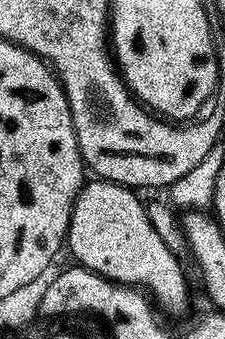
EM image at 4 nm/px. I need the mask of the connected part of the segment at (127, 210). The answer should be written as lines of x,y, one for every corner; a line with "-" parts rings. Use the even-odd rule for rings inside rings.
87,180
74,200
68,234
68,249
70,245
73,260
85,269
104,275
110,281
119,281
122,285
132,285
145,291
161,310
167,309
170,313
184,312
190,301
190,289
186,286
182,265
175,253
166,246
164,239
156,235
156,227
152,227
146,214
147,206
142,205
141,199
138,198
141,196
133,188
118,185
115,181
94,180
98,181

